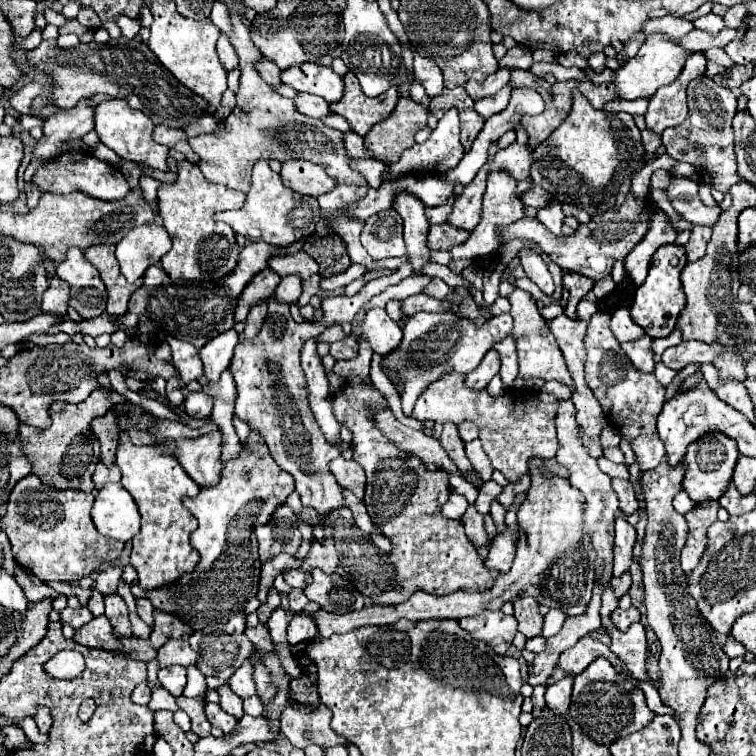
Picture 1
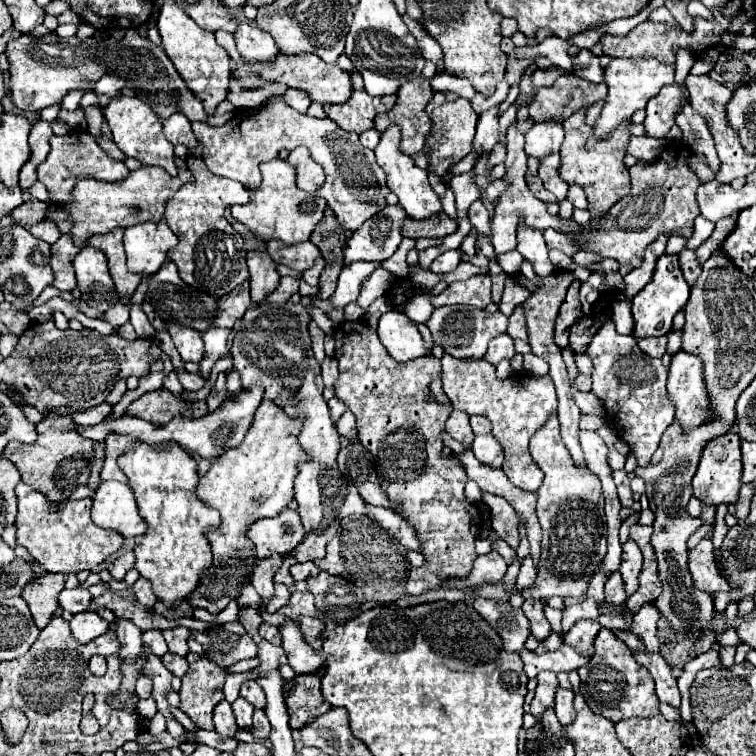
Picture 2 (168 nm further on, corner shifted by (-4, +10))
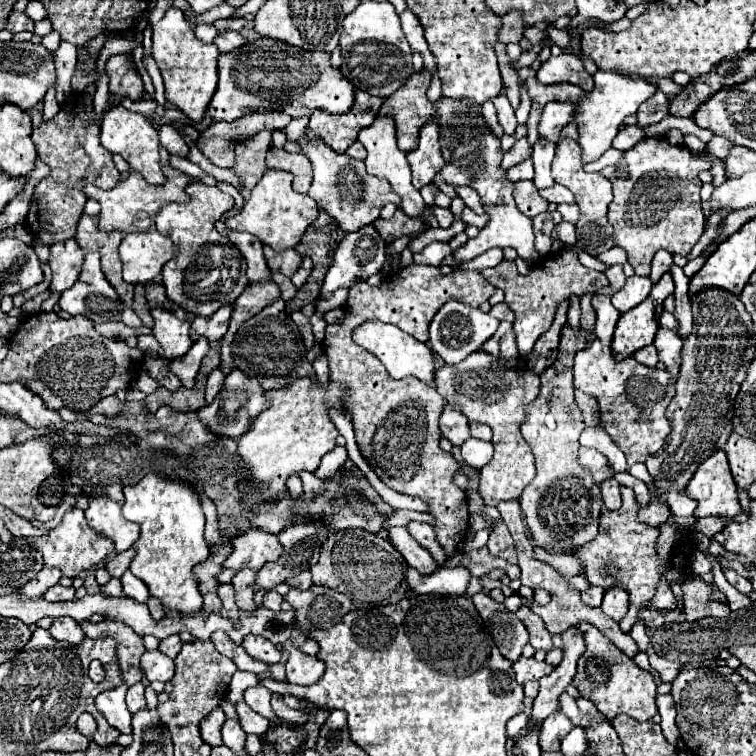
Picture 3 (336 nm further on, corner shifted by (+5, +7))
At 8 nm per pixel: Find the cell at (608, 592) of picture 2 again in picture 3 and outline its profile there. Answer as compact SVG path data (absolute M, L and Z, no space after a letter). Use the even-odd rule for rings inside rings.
M593 585L593 587L589 587L587 591L581 593L581 599L583 599L583 603L587 603L591 607L599 607L601 601L603 601L603 595L605 595L605 589Z

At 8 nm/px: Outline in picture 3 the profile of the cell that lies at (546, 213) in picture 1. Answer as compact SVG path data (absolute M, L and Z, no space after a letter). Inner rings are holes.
M539 139L533 145L533 165L535 165L535 177L533 183L537 189L553 187L555 181L551 177L551 161L555 157L555 143L549 143L545 139Z

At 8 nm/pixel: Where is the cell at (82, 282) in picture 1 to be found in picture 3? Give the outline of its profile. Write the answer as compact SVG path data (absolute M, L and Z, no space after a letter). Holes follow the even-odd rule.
M87 253L73 287L61 293L59 307L71 315L85 315L95 323L121 321L123 303L99 267L99 255Z

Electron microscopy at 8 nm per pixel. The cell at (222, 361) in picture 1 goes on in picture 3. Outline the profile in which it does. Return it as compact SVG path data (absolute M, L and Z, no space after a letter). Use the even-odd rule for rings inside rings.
M199 339L193 343L193 347L189 349L187 355L175 359L169 363L169 369L181 379L183 387L191 389L195 385L195 379L197 379L197 373L199 373L199 365L205 357L205 353L209 351L209 341L207 339Z

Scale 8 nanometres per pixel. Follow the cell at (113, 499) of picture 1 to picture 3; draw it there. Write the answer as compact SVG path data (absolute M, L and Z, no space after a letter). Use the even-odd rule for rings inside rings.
M105 495L91 497L85 519L93 527L93 531L99 531L113 539L117 553L129 549L139 539L139 525L125 521L121 513L121 503Z

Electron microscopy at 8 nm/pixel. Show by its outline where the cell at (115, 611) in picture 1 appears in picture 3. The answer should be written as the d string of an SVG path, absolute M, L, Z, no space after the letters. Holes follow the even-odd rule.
M127 683L103 691L95 699L95 707L109 721L111 727L119 729L121 733L131 733L131 713L125 705L125 693L127 693Z

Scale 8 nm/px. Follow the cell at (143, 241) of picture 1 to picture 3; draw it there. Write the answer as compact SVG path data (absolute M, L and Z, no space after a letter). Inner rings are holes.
M157 229L127 233L119 245L119 255L123 261L123 279L145 285L157 279L161 267L173 257L173 243Z

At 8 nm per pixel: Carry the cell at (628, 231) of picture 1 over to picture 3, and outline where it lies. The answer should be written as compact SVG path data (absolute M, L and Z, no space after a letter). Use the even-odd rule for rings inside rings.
M647 137L635 147L631 147L629 151L625 151L623 157L619 159L617 165L621 167L621 171L627 171L627 177L621 177L621 175L611 177L615 197L613 197L613 209L609 209L607 217L609 217L609 223L615 227L613 245L627 251L629 263L633 265L637 275L649 275L651 259L657 249L667 249L669 253L689 255L691 247L699 241L703 227L705 227L705 215L703 215L701 201L699 201L701 181L697 175L699 171L709 169L711 161L713 157L707 151L701 155L695 155L685 145L681 147L671 145L665 137Z

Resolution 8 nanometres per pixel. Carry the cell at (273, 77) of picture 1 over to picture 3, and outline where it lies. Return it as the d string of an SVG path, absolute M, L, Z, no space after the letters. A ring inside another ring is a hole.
M225 31L225 33L219 33L213 43L217 45L217 49L219 49L221 53L229 53L229 51L233 51L233 49L239 49L239 47L247 45L249 41L247 41L241 33L237 33L237 31Z

